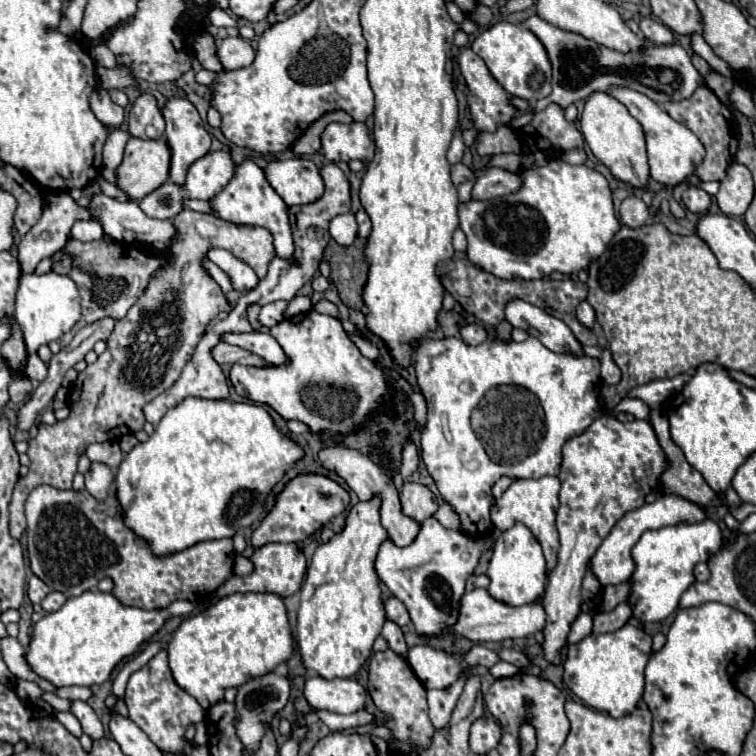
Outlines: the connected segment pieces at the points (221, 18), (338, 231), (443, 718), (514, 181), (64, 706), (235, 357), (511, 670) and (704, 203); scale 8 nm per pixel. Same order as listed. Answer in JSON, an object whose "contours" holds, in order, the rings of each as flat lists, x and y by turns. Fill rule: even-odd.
{"contours":[[[216,7,208,13,208,21,210,21,212,25,216,25,216,27,234,27,234,25,236,25,236,19,232,19,226,11,216,9]],[[344,213,344,215,336,215,330,221,330,237,340,243,340,245,350,245,356,239,358,233,358,225,352,213]],[[458,677,454,685,448,689,430,689,428,691,428,707,430,707,430,721,434,729,442,729,448,725,450,715,454,711,454,705,462,693,466,677]],[[490,167,482,177,476,179,472,187,472,199,486,201,494,197,502,197,520,189,518,173,510,173,498,167]],[[44,693,44,697,42,697,44,701,48,701,56,711,70,711,70,705,72,705,72,701,70,699,60,699,60,697,56,697,56,695,52,695,52,693]],[[218,343,214,349,212,349,212,355,214,359,224,365,224,363,240,363,240,365,252,365,252,367,266,367,270,363,266,363,262,357,246,351,246,349,240,349,236,345,230,345,230,343]],[[500,661,500,663,496,663,492,669,490,669,490,673,496,677,496,679,502,679,502,677,512,677,512,675,516,675,520,669,516,667,516,665,512,665,512,663,506,663,506,661]],[[690,187,682,193,682,203,686,205,686,209,690,209,692,213,706,213,706,209,710,207,710,195,700,189,700,187]]]}

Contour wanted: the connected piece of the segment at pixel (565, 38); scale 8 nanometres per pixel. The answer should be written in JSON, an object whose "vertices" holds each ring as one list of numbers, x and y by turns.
{"vertices":[[538,15,524,19,522,25,540,39,548,53,548,59,552,63,552,93,548,97,548,103,556,103,562,109,586,99,594,91,608,91,612,85,634,89,662,105,666,101,688,99,694,93,694,89,700,83,704,83,702,75,694,69,690,55,680,45,648,45,640,51,618,53,616,49,598,45,596,41,590,41,578,33,558,29,548,21,540,19]]}

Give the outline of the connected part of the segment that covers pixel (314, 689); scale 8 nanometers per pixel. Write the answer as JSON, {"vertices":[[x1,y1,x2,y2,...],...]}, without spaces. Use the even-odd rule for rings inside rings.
{"vertices":[[310,677,304,683,304,697,314,709,348,715,364,709,368,693,354,679]]}

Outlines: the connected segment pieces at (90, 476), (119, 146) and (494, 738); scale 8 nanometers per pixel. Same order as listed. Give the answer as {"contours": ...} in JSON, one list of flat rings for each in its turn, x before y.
{"contours":[[[92,463,86,477,86,491,96,499,104,501,108,497,108,491,112,487,112,471,104,463]],[[114,129,110,133,110,137,106,139,106,145,104,145,104,177,110,183,116,183,114,171,122,163,122,153,124,153,128,139,130,139,130,133,122,131,122,129]],[[482,717,470,729,470,749,478,755,486,755,490,749,498,745,500,735,502,735,500,725,494,719]]]}

